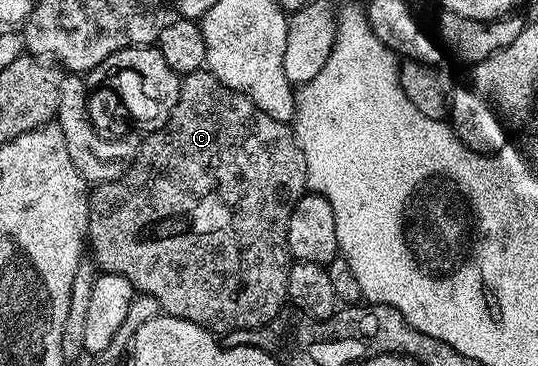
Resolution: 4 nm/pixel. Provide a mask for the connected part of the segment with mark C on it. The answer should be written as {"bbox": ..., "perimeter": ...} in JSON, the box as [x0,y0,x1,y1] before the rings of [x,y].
{"bbox":[87,70,308,334],"perimeter":[[[207,70],[187,73],[180,81],[180,97],[174,110],[168,115],[164,127],[149,132],[139,141],[136,158],[128,171],[119,180],[106,180],[95,185],[88,197],[88,235],[87,247],[90,260],[100,272],[125,276],[137,293],[158,298],[158,306],[165,316],[182,318],[202,326],[208,332],[241,332],[247,334],[253,328],[269,324],[273,318],[284,311],[288,300],[288,272],[293,259],[288,254],[288,227],[290,214],[308,188],[306,158],[296,140],[295,131],[288,124],[272,120],[254,102],[240,92],[226,87],[214,74]]]}

